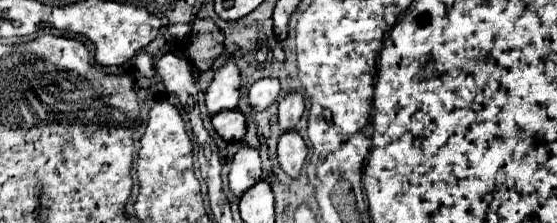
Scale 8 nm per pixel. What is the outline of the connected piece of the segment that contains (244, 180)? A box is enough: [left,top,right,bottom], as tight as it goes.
[230,147,262,195]

